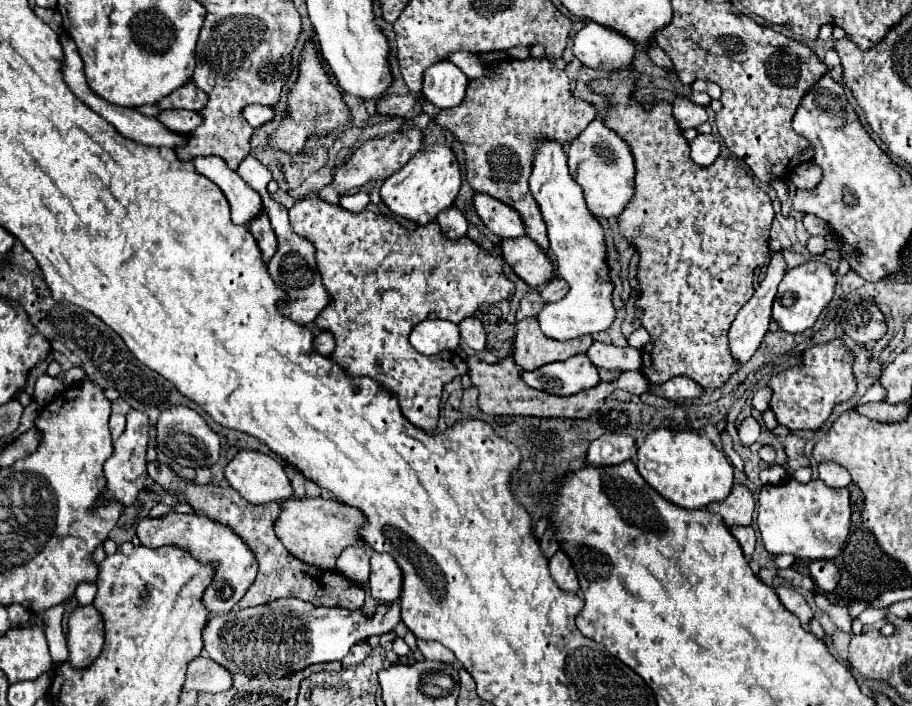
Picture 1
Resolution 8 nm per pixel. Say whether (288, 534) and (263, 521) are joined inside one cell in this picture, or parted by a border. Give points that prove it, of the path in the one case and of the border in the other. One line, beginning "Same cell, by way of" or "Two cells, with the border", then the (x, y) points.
Two cells, with the border (282, 502), (281, 515), (274, 525), (275, 534), (281, 541), (281, 544), (293, 556), (299, 558), (301, 562), (324, 570), (330, 570)

